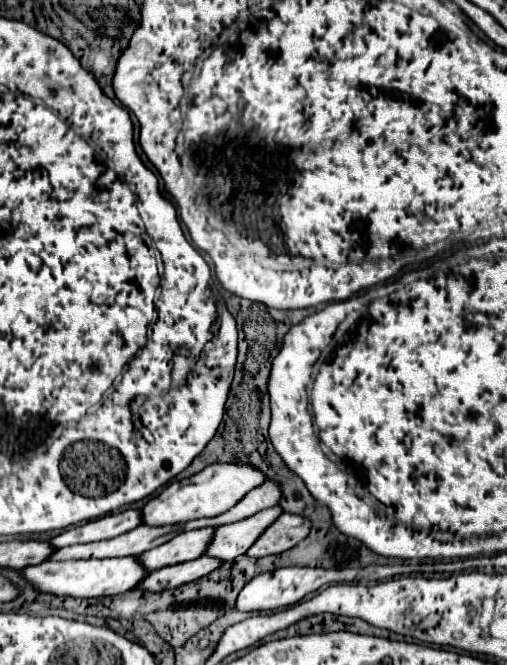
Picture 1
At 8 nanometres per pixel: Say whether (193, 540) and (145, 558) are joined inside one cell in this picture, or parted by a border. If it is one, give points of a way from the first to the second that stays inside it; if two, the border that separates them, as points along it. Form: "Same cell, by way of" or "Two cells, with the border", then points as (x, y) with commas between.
Same cell, by way of (171, 552)

